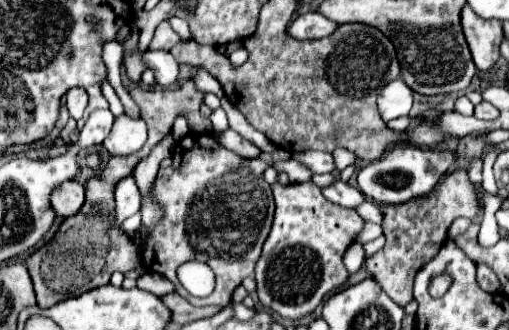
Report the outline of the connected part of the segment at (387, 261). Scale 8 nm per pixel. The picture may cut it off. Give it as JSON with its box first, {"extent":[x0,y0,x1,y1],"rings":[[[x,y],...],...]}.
{"extent":[364,169,480,307],"rings":[[[458,169],[444,177],[428,195],[414,197],[398,205],[378,203],[378,207],[384,215],[382,231],[386,243],[378,253],[364,259],[364,269],[400,307],[406,307],[412,301],[412,285],[416,273],[440,251],[440,247],[448,239],[450,223],[458,217],[476,217],[480,211],[480,203],[474,185],[468,179],[468,173],[464,169]]]}

